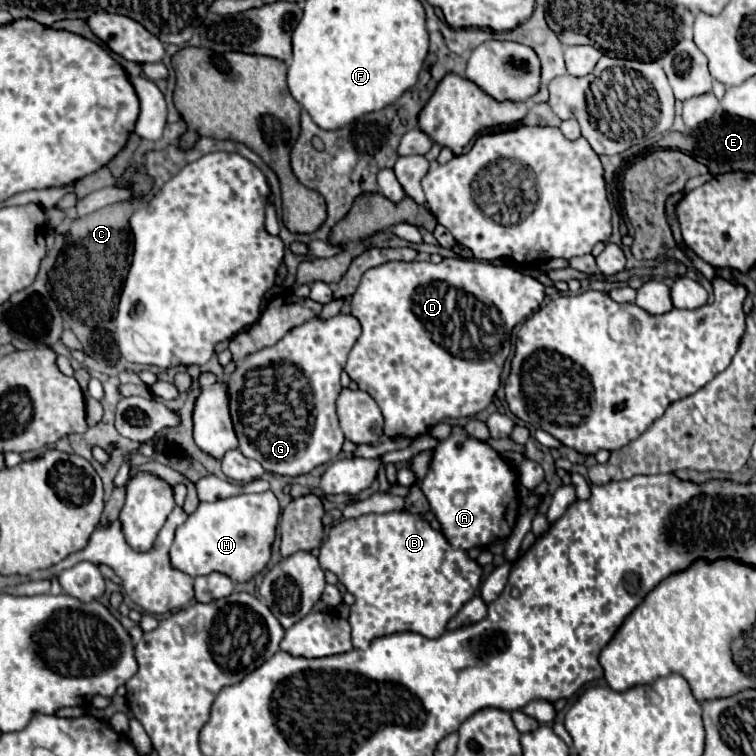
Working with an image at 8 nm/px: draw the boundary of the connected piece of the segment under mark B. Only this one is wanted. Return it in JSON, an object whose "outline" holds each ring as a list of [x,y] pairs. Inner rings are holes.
{"outline":[[[406,510],[388,512],[388,514],[364,514],[364,516],[360,516],[360,518],[342,520],[342,522],[338,522],[338,524],[334,524],[334,526],[330,528],[330,532],[328,532],[326,542],[320,546],[318,562],[320,562],[320,566],[322,566],[324,570],[334,572],[334,574],[338,576],[338,580],[346,586],[346,590],[356,596],[356,602],[350,606],[350,618],[348,618],[348,620],[350,620],[350,626],[352,626],[352,644],[354,644],[354,648],[360,648],[360,650],[364,650],[376,636],[384,636],[384,634],[392,634],[392,632],[406,632],[406,630],[412,630],[412,632],[418,632],[418,634],[422,634],[422,636],[426,636],[426,638],[438,638],[438,636],[442,636],[444,630],[446,630],[446,624],[450,622],[450,618],[454,618],[456,612],[464,606],[464,602],[468,602],[468,600],[474,596],[474,592],[476,592],[476,588],[478,588],[478,584],[480,584],[480,576],[482,576],[482,566],[480,566],[476,560],[472,560],[472,558],[468,556],[468,550],[460,550],[460,548],[452,546],[452,544],[444,538],[442,532],[436,532],[436,530],[424,520],[422,514],[412,514],[412,512],[406,512]]]}

